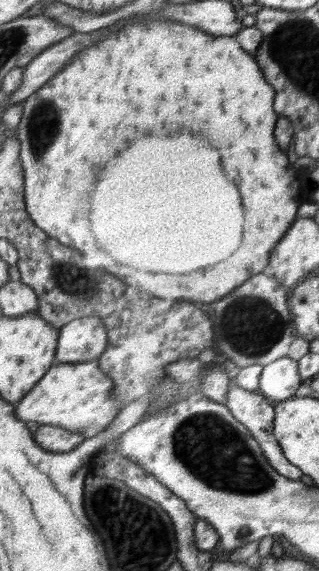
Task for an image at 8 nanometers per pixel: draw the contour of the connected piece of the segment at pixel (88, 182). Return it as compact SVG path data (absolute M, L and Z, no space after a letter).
M162 18L157 20L139 20L138 22L121 26L114 34L110 32L105 35L105 38L101 38L97 44L81 50L72 59L72 62L69 62L60 72L57 72L48 82L24 101L22 120L17 127L18 133L16 138L20 141L19 156L20 163L24 169L25 205L29 218L38 229L44 231L50 238L56 239L64 246L79 250L82 254L96 252L96 250L100 252L100 246L94 240L94 236L90 232L90 222L88 222L88 214L90 214L90 208L88 208L90 206L90 192L94 190L94 184L96 184L96 172L110 158L114 158L118 152L126 150L128 144L136 136L144 136L144 134L172 134L172 132L182 132L186 128L190 132L194 132L194 134L202 134L202 138L206 138L208 144L216 146L222 152L220 158L222 158L224 174L226 174L228 182L234 182L238 186L240 202L242 202L242 208L244 208L242 240L240 240L240 248L232 256L228 256L226 260L222 260L222 262L218 262L214 266L196 270L196 272L188 272L188 274L184 274L184 280L182 280L182 274L180 276L174 276L174 278L170 276L170 280L168 280L168 296L174 298L174 300L188 298L188 300L198 300L200 303L211 303L220 300L222 296L230 294L234 288L238 288L238 286L246 282L249 278L263 271L267 271L267 264L269 263L269 258L271 258L271 252L274 250L277 242L280 242L280 239L286 234L286 231L298 219L297 212L301 205L298 202L298 197L301 192L298 191L296 174L286 174L286 170L288 170L288 158L276 146L276 140L274 140L274 124L278 120L278 116L272 110L274 94L273 87L268 86L268 82L264 78L256 59L251 53L248 53L240 46L240 43L235 37L213 35L200 30L198 27L188 26L181 22L163 20Z

